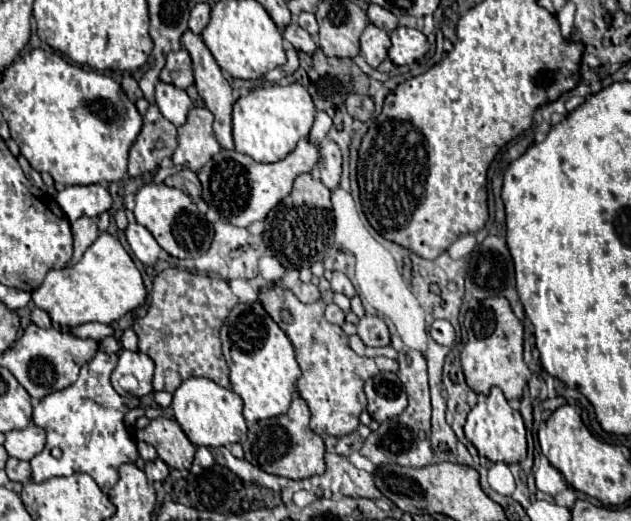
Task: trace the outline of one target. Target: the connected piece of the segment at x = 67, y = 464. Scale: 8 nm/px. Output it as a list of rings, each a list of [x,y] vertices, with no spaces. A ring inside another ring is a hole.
[[[99,350],[87,364],[81,366],[79,378],[73,386],[57,390],[35,404],[33,422],[47,432],[47,442],[43,452],[29,460],[29,482],[45,482],[53,476],[83,472],[89,474],[97,482],[101,492],[107,494],[117,482],[119,466],[125,462],[135,462],[139,458],[137,442],[125,426],[125,414],[133,408],[131,398],[119,396],[109,382],[115,366],[117,354],[105,354]],[[53,446],[59,446],[63,450],[61,460],[51,458]]]

